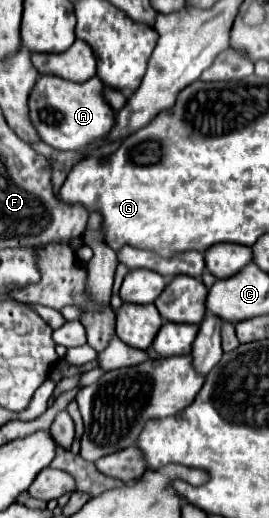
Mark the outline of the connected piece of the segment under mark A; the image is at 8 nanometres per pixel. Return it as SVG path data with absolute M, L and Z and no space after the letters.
M40 75L28 97L30 121L34 123L38 137L60 151L78 151L86 143L106 137L114 125L114 111L104 103L102 87L104 83L98 77L74 83L56 75Z

